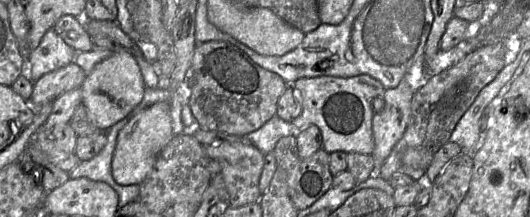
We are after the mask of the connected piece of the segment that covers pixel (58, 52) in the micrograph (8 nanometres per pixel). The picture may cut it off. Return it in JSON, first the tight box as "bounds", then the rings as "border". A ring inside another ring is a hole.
{"bounds":[22,28,77,82],"border":[[[51,28],[25,59],[22,75],[35,82],[43,75],[73,62],[77,53]]]}

